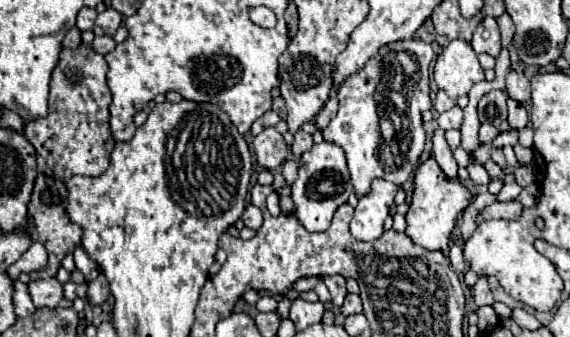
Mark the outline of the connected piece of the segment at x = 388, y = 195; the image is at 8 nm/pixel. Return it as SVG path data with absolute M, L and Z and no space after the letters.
M376 178L370 186L370 192L358 200L354 218L350 222L350 232L356 240L376 240L384 232L384 220L388 216L390 206L394 204L396 186L388 180Z

